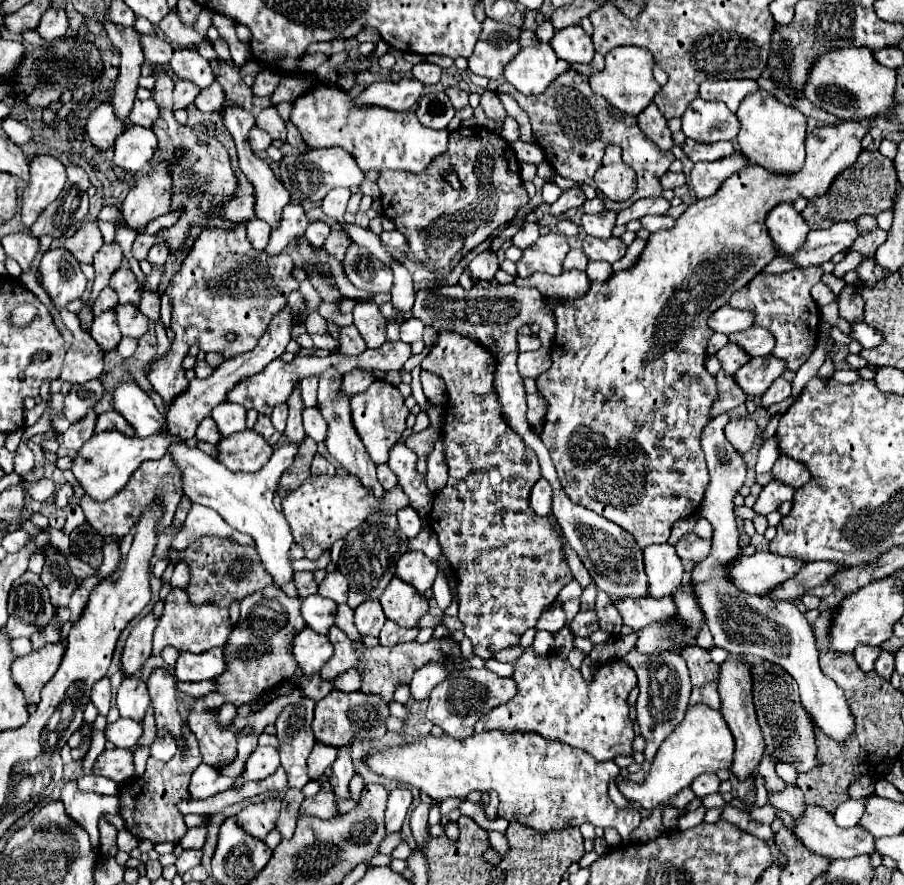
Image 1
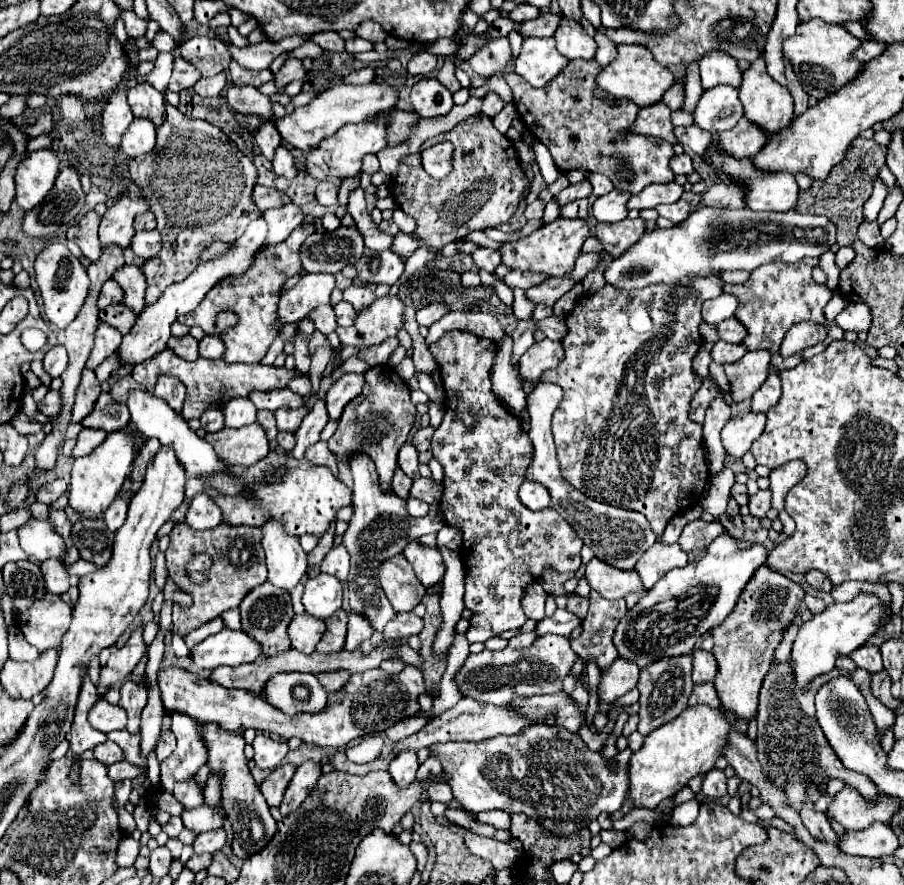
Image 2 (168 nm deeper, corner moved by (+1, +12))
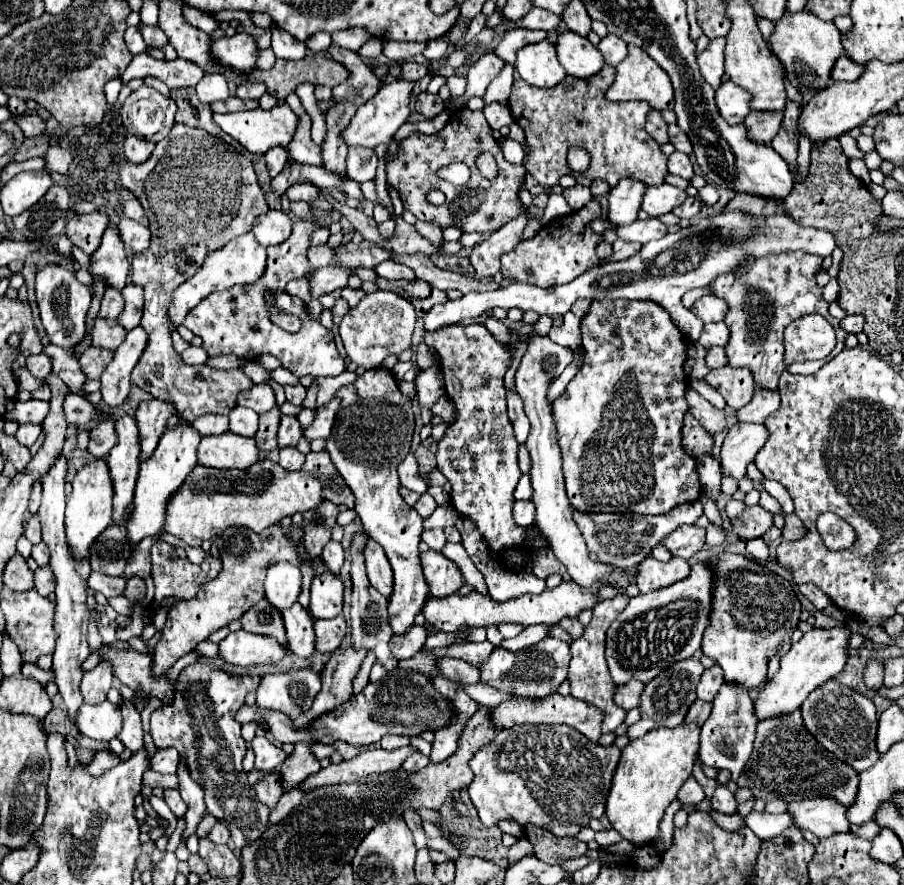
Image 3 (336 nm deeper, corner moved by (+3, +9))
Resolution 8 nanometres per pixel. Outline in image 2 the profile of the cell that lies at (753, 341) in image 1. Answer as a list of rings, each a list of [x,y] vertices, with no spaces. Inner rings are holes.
[[[728,318],[722,324],[718,324],[716,330],[718,330],[720,340],[724,340],[724,342],[738,344],[742,338],[746,338],[746,330],[738,322],[734,322],[734,318]]]

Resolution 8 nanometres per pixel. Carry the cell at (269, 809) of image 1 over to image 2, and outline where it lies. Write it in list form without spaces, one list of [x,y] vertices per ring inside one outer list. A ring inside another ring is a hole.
[[[282,764],[282,766],[278,766],[278,768],[260,784],[262,794],[264,794],[266,802],[268,802],[268,806],[280,806],[282,796],[284,796],[284,790],[286,790],[286,786],[290,784],[294,772],[296,772],[296,766],[294,766],[294,764]]]

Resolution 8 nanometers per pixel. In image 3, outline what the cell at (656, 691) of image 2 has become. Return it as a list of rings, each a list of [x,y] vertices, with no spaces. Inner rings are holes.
[[[684,659],[680,663],[674,663],[670,669],[662,671],[656,679],[652,679],[652,683],[644,685],[644,691],[640,695],[640,721],[634,723],[632,727],[628,727],[628,737],[636,739],[642,737],[644,733],[648,733],[654,727],[676,727],[684,721],[686,711],[690,709],[690,705],[696,701],[696,685],[700,681],[704,667],[698,659]]]

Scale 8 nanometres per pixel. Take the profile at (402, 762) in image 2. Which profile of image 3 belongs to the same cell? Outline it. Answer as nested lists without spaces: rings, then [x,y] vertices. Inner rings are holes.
[[[410,755],[410,757],[402,763],[402,769],[404,769],[404,771],[412,771],[412,773],[416,773],[416,771],[424,769],[428,763],[430,763],[430,761],[428,761],[426,755]]]

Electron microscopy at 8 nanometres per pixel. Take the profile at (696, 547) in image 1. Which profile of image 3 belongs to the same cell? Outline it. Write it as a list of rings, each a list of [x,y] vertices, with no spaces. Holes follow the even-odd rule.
[[[682,525],[664,539],[664,545],[670,549],[674,557],[690,559],[704,547],[704,541],[706,541],[706,529],[696,525]]]

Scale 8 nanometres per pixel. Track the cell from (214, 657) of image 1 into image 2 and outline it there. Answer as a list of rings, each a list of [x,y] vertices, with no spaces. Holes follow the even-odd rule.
[[[224,628],[220,634],[208,636],[204,642],[200,642],[198,646],[192,648],[194,664],[198,668],[206,668],[206,670],[214,670],[218,666],[238,666],[244,662],[254,662],[260,656],[262,656],[262,646],[256,640],[252,640],[242,630],[230,630],[230,628]]]

